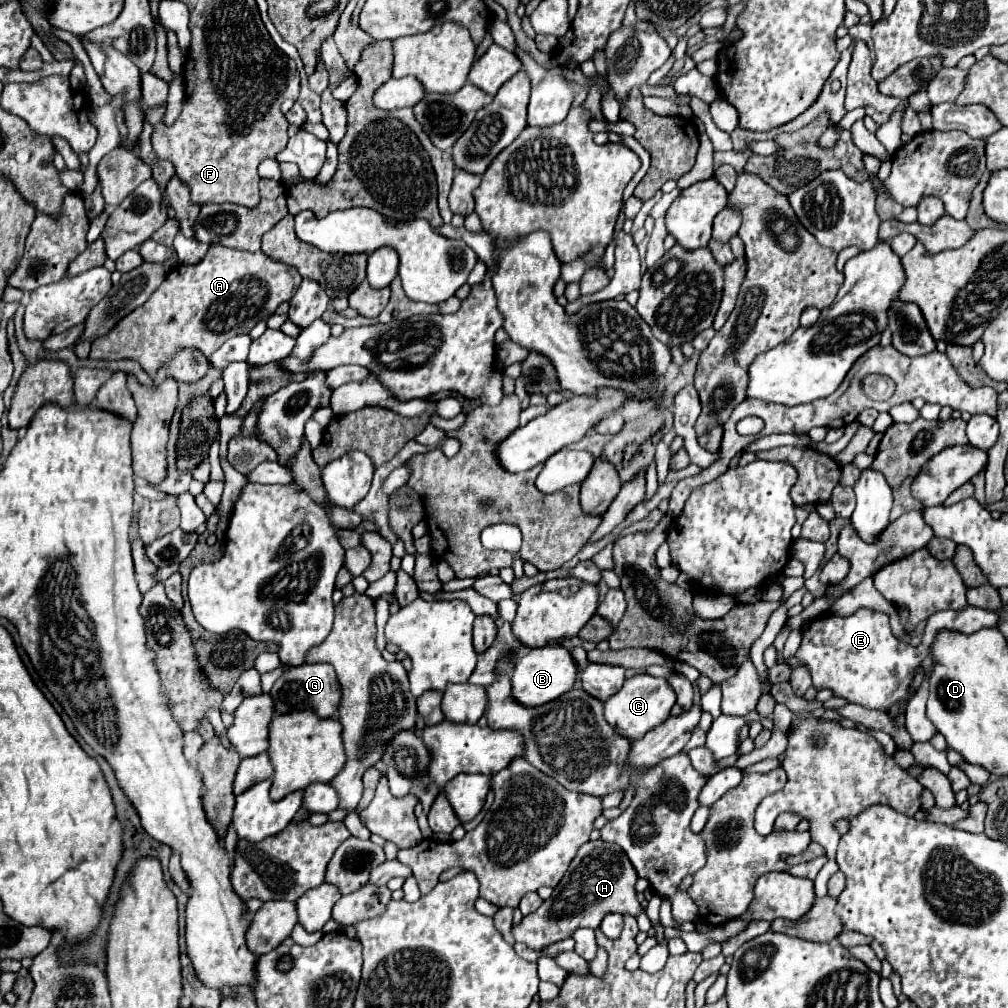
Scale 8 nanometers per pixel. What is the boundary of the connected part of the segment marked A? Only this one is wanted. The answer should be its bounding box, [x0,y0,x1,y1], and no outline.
[91,245,301,377]

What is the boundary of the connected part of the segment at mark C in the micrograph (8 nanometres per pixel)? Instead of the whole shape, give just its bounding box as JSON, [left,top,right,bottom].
[605,673,675,741]

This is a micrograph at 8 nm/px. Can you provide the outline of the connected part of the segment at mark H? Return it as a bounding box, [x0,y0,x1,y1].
[513,839,645,951]

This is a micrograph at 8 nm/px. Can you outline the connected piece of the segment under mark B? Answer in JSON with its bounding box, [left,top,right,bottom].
[511,643,579,705]

